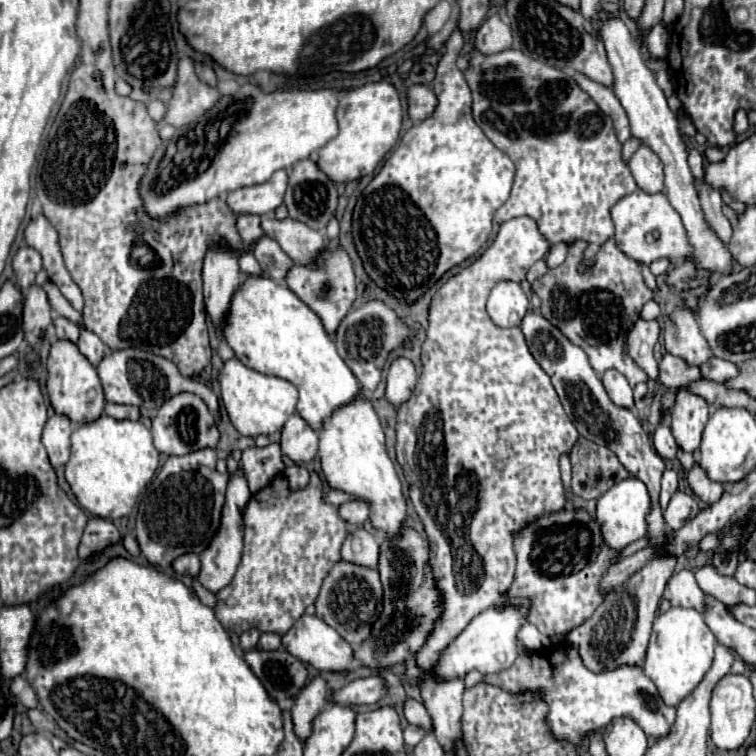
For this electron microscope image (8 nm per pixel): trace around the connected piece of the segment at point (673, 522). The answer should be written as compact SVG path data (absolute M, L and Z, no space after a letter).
M675 492L667 510L665 510L665 522L669 528L679 530L683 528L695 514L699 512L697 500L691 494L685 492Z

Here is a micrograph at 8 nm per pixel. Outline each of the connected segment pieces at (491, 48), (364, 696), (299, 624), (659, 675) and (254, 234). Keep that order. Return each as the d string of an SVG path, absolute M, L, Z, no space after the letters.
M499 14L489 16L475 36L475 48L483 54L495 54L509 50L513 46L513 34L511 28L499 18Z
M373 674L345 684L339 692L335 692L333 700L341 706L353 706L353 704L377 704L385 696L387 696L387 682L381 676Z
M303 614L293 626L291 630L283 636L283 646L289 650L289 654L293 654L295 658L299 658L301 662L311 664L317 670L331 670L331 672L345 672L347 664L353 660L353 648L347 640L343 640L339 636L339 632L335 632L335 628L323 624L323 620L319 620L317 616L309 616Z
M669 608L665 614L657 616L653 622L643 670L653 680L667 706L677 706L697 688L697 684L711 668L715 646L717 640L707 628L701 612L695 612L693 608Z
M239 216L237 218L237 230L239 230L243 244L249 248L253 242L257 242L263 236L261 216Z

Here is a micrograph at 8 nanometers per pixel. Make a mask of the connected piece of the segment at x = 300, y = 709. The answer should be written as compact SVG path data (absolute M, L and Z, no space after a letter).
M321 676L311 678L305 688L301 688L301 692L297 694L291 714L293 714L293 722L295 722L295 734L305 740L311 734L311 722L313 718L325 708L327 696L325 696L325 680Z

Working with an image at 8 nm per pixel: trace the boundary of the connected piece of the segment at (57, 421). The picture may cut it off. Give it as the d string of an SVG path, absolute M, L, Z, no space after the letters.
M53 414L43 430L43 446L47 448L53 468L63 466L69 460L69 436L73 432L73 422L67 416Z

